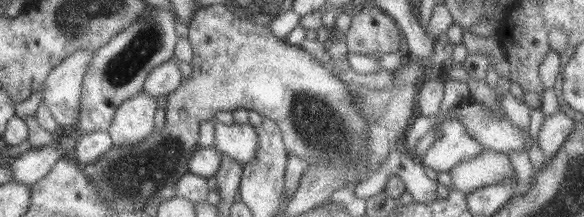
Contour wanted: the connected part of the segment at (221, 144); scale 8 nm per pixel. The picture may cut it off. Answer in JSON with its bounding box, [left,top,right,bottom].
[216,121,260,165]

